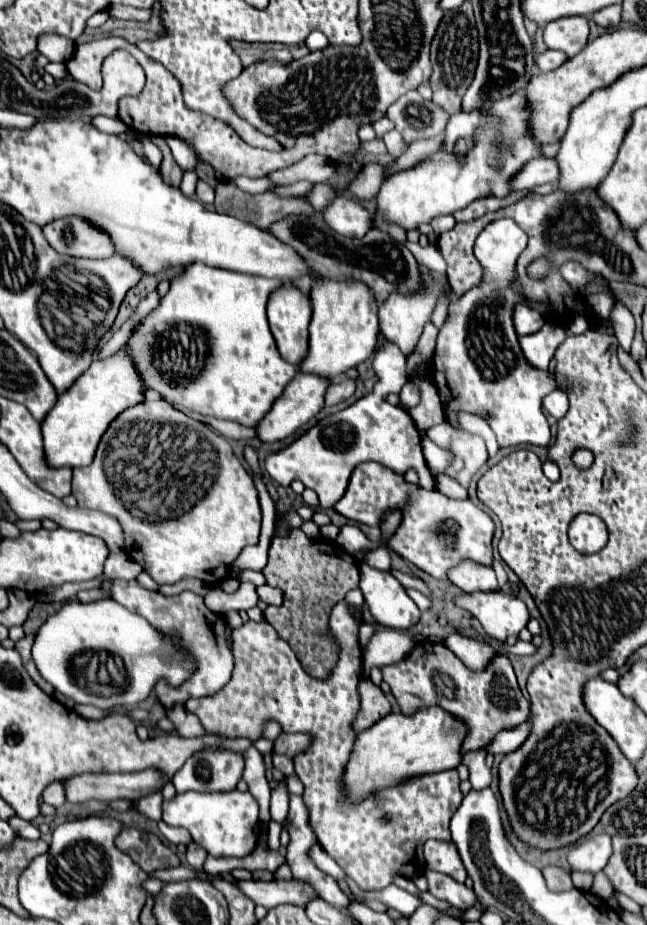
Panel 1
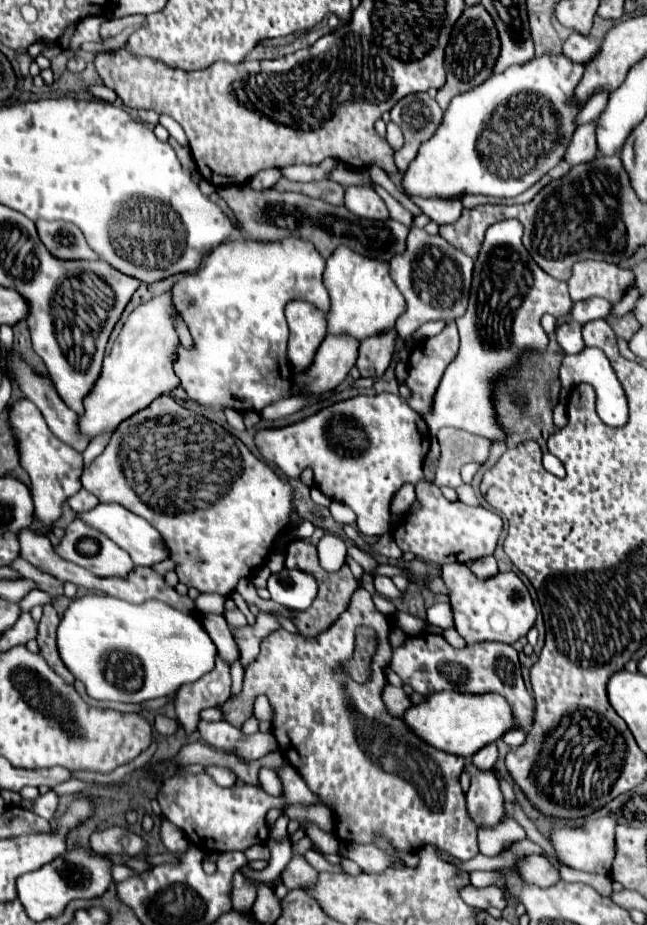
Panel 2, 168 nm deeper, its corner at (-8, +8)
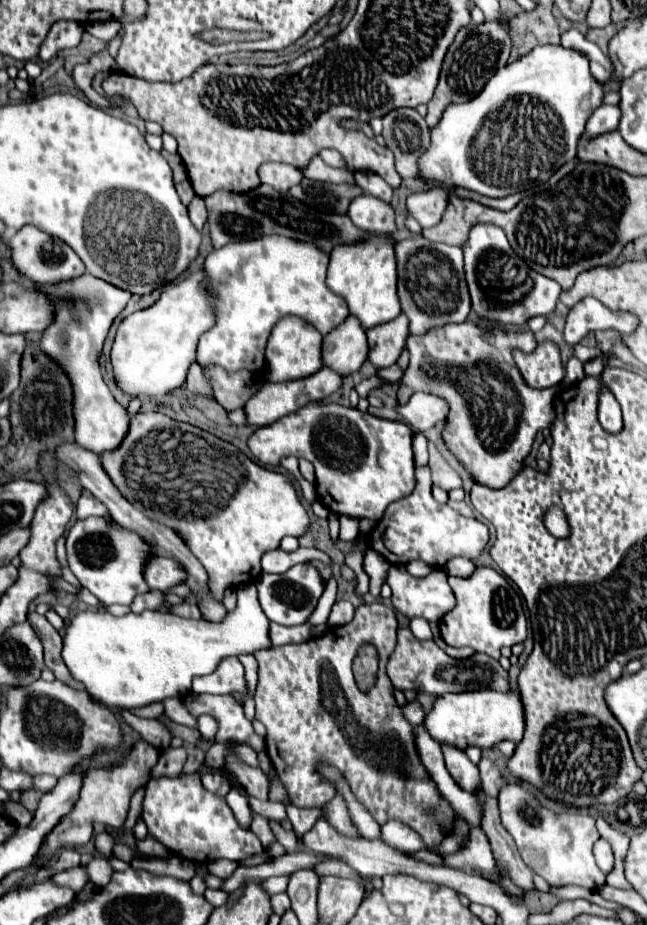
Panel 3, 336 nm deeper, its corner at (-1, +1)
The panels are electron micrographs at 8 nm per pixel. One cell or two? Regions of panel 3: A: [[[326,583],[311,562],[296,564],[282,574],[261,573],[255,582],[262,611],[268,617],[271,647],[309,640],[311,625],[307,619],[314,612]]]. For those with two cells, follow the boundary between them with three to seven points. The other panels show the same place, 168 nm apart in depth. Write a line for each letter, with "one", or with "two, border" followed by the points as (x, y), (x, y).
A: two, border (269, 621), (275, 621), (283, 625), (306, 623)

